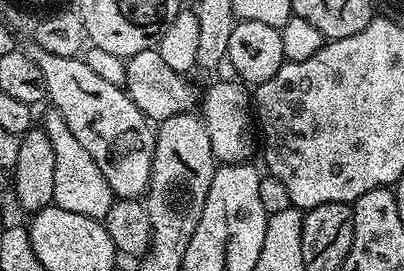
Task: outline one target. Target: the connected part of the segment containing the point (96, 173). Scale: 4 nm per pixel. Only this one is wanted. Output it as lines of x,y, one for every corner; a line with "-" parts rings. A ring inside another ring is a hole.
55,109
42,122
54,149
54,195
52,202
62,209
70,209
70,213
82,213
82,217
90,217
103,221
106,213
110,213
110,205
114,196
110,185
106,185
106,177
102,177
102,169
94,165
94,157
82,149
82,144
66,125
66,121

